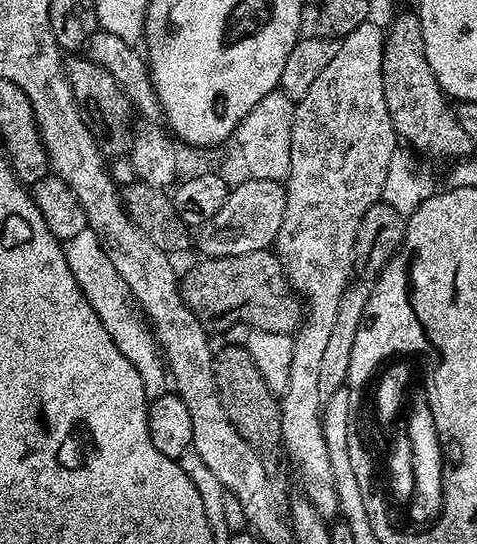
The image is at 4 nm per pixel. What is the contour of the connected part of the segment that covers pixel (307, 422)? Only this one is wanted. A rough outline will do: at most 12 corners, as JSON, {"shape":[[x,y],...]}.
{"shape":[[367,21],[296,100],[275,244],[303,300],[281,438],[341,506],[319,365],[399,136]]}

